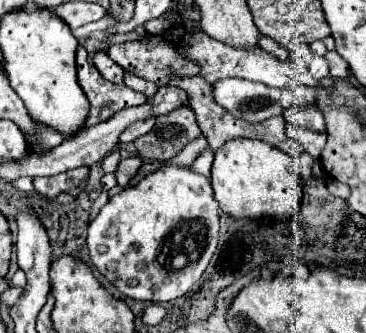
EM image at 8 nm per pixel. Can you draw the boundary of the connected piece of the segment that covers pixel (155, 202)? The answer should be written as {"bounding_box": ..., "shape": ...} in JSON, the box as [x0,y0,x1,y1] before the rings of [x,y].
{"bounding_box":[88,165,220,301],"shape":[[[162,165],[140,179],[138,185],[126,187],[112,195],[88,227],[88,249],[92,263],[112,281],[122,295],[140,301],[172,301],[186,295],[202,277],[218,243],[220,207],[214,199],[210,177],[198,175],[192,167]]]}

